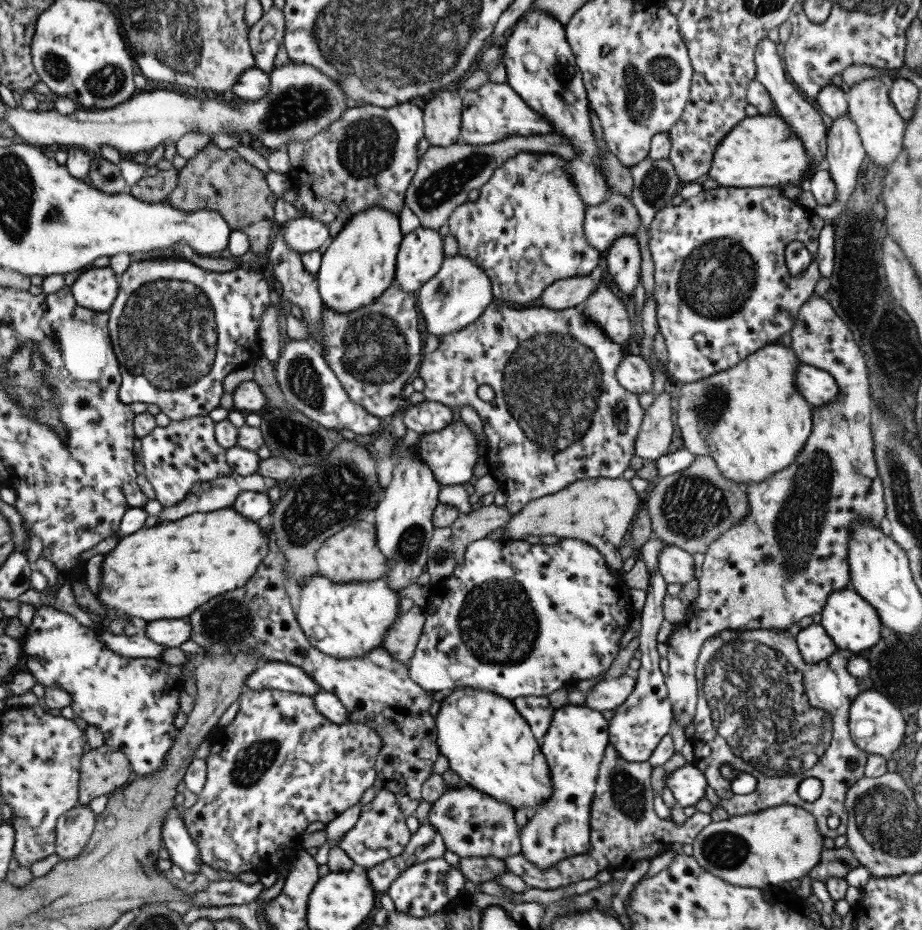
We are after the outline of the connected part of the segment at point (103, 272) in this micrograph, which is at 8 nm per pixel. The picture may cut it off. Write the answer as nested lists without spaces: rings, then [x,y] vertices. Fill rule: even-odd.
[[[110,267],[88,269],[71,285],[78,306],[100,312],[111,309],[119,288],[118,276]]]

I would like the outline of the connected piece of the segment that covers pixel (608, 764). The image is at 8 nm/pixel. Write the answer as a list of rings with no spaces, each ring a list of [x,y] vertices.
[[[612,744],[605,748],[604,758],[596,776],[596,792],[590,806],[590,849],[576,857],[565,858],[552,868],[540,870],[526,860],[520,852],[503,860],[506,868],[517,874],[526,885],[540,890],[554,890],[572,882],[588,880],[598,873],[615,870],[628,870],[638,860],[651,861],[665,853],[673,844],[692,844],[696,835],[711,823],[710,814],[696,811],[684,824],[676,824],[670,818],[661,819],[653,809],[650,775],[653,767],[648,761],[628,762],[624,760]]]

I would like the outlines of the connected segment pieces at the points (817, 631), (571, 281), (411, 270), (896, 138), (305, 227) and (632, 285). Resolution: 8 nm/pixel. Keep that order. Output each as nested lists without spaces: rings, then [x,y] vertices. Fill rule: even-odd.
[[[812,623],[802,628],[796,638],[800,654],[808,664],[826,660],[839,649],[821,623]]]
[[[572,276],[554,281],[540,295],[541,306],[552,310],[564,310],[576,307],[586,301],[598,287],[592,276]]]
[[[422,226],[414,231],[404,234],[399,246],[395,266],[395,282],[404,292],[416,292],[424,283],[427,283],[434,274],[440,271],[444,257],[443,237],[437,229],[424,228]]]
[[[878,78],[864,79],[850,88],[848,98],[849,116],[856,124],[865,154],[872,159],[874,164],[887,167],[903,149],[903,138],[906,122],[898,115],[890,100],[890,85]]]
[[[298,217],[286,221],[282,236],[291,250],[298,255],[313,251],[323,251],[330,242],[330,230],[324,222],[312,217]]]
[[[634,234],[620,235],[605,254],[608,274],[624,296],[632,296],[640,282],[641,249]]]

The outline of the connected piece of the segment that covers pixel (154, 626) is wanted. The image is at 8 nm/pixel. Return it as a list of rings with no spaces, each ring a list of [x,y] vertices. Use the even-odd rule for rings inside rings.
[[[187,618],[180,620],[151,620],[146,624],[146,629],[142,632],[148,636],[154,644],[160,644],[164,648],[174,648],[180,646],[186,640],[190,640],[192,626]]]

